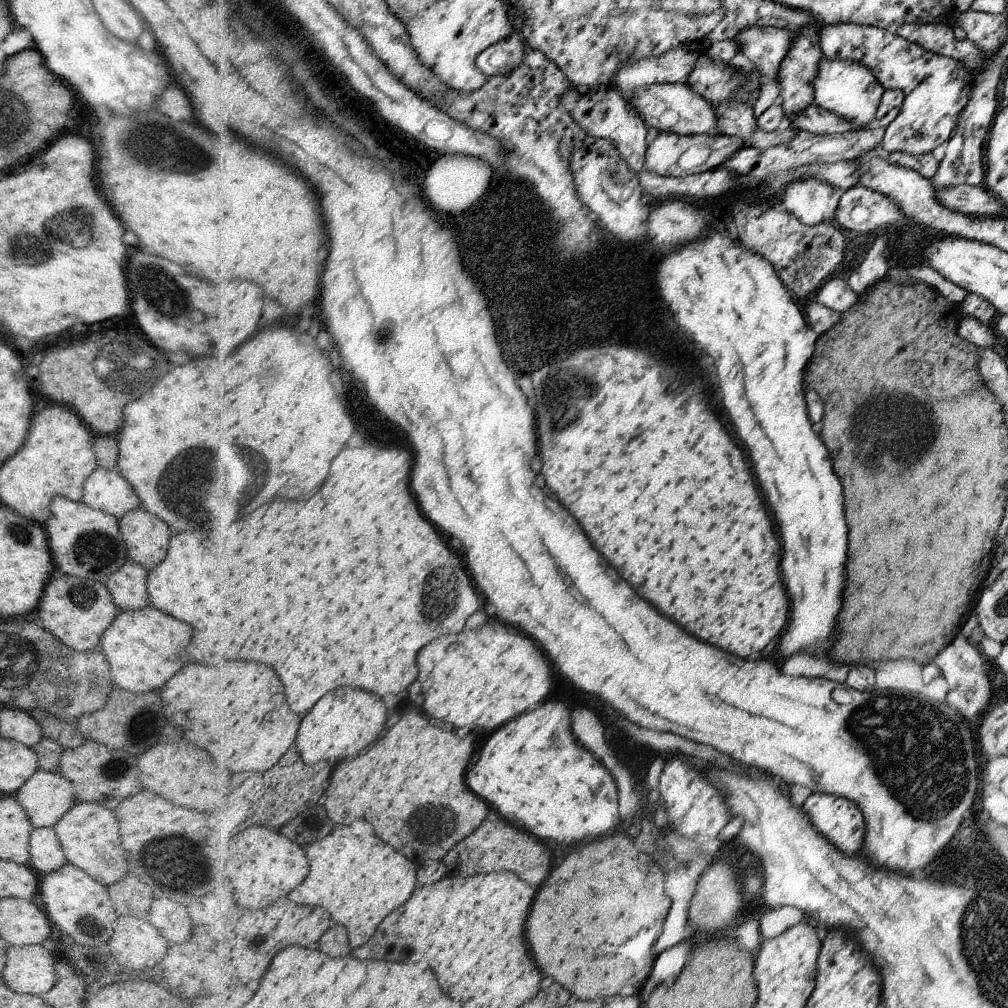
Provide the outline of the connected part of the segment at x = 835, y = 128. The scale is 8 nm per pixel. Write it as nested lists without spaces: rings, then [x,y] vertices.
[[[811,104],[810,107],[798,112],[795,116],[788,116],[788,120],[794,130],[805,130],[812,134],[844,134],[844,132],[861,130],[861,128],[854,128],[848,120],[838,118],[832,112],[828,112],[816,104]]]

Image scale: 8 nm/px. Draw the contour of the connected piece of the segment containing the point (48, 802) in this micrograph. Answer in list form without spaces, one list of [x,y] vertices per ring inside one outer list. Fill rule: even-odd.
[[[38,769],[14,793],[33,828],[53,827],[78,801],[74,783],[59,772]]]

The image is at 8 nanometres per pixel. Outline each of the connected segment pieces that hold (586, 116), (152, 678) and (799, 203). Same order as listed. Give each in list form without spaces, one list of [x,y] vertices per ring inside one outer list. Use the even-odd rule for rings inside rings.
[[[611,84],[590,87],[568,86],[568,90],[560,98],[560,104],[564,110],[572,114],[572,118],[586,132],[586,136],[609,140],[616,148],[625,146],[627,149],[620,152],[620,156],[626,161],[630,170],[638,174],[641,172],[646,162],[645,138],[648,129],[643,126],[642,118],[636,114],[636,110],[632,106],[627,106],[626,99]]]
[[[151,605],[118,613],[99,643],[108,660],[114,685],[134,694],[160,691],[184,664],[198,662],[198,656],[202,656],[196,650],[192,628],[186,628],[182,620]]]
[[[798,180],[784,190],[785,209],[792,212],[806,225],[830,223],[835,218],[836,208],[843,191],[822,180]]]

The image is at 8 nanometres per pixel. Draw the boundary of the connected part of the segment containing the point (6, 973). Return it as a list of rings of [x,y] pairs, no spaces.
[[[41,944],[11,946],[6,952],[6,966],[2,970],[1,977],[4,982],[15,992],[41,996],[46,994],[59,977],[54,971],[54,957]]]

